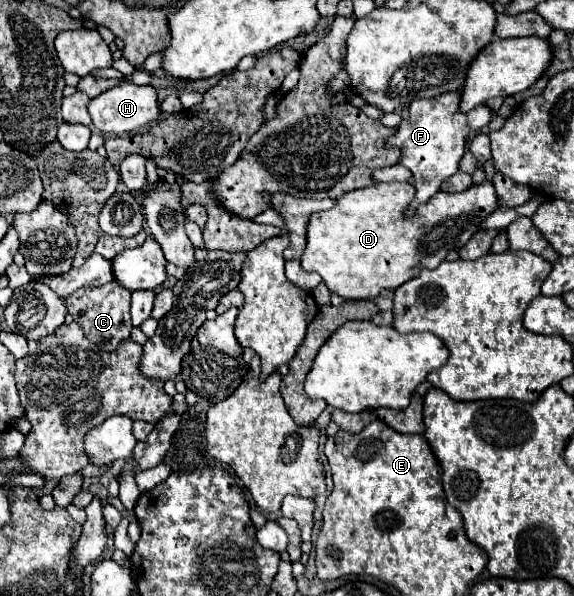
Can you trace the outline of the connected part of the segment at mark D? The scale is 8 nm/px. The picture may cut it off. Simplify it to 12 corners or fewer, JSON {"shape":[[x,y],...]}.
{"shape":[[409,182],[311,214],[301,268],[345,300],[437,268],[497,210],[491,182],[403,218]]}

